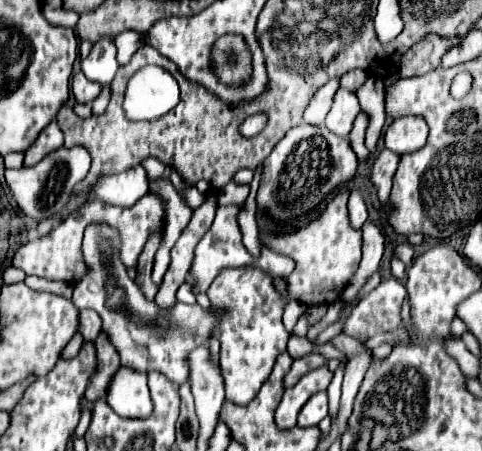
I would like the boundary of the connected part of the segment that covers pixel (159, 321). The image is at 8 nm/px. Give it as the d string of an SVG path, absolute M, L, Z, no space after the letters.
M89 226L85 230L83 254L85 254L85 262L89 264L91 270L73 288L73 298L71 300L77 306L77 310L91 308L99 314L99 318L103 320L101 332L109 338L109 342L113 344L113 348L121 356L123 366L129 366L129 368L139 370L139 372L149 372L149 370L163 372L175 384L187 382L189 380L189 354L197 346L203 346L213 338L213 332L217 332L217 322L221 322L221 314L217 314L215 306L205 310L199 304L183 304L183 302L175 302L175 306L171 306L169 310L161 310L155 302L147 300L141 294L141 288L127 276L123 264L119 262L119 244L117 244L115 234L117 232L109 226Z

